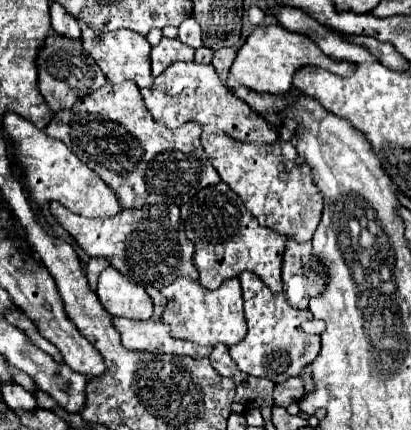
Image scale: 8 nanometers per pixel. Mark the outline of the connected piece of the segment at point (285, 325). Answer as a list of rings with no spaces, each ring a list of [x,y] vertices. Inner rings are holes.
[[[243,272],[239,276],[241,288],[243,288],[243,300],[245,300],[245,316],[249,332],[239,342],[229,346],[229,354],[239,366],[239,370],[257,376],[257,378],[269,378],[275,384],[281,384],[289,380],[291,376],[297,376],[301,368],[309,366],[317,354],[321,340],[317,334],[307,334],[301,330],[301,322],[311,318],[309,310],[297,310],[287,304],[287,298],[283,292],[275,294],[271,292],[263,280],[253,272]]]

